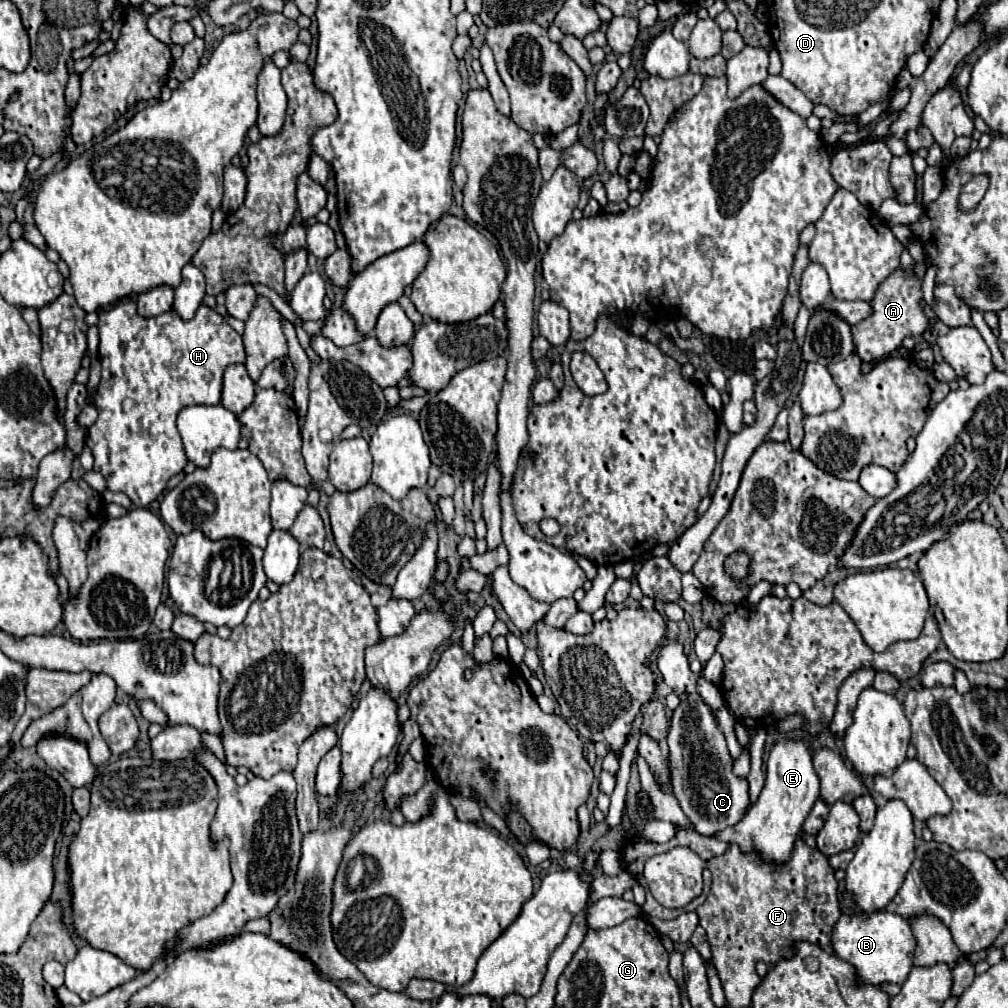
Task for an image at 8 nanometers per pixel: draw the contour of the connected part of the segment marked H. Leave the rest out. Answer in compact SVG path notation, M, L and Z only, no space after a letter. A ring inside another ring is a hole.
M125 297L121 299L119 303L113 305L113 309L107 309L99 315L99 359L101 359L101 381L99 381L99 387L97 387L97 393L95 393L95 407L99 411L99 417L97 421L89 427L87 431L87 445L93 453L93 459L95 459L95 465L93 465L93 471L99 471L105 481L107 481L107 489L117 493L127 493L127 497L131 499L131 503L135 507L149 507L151 501L155 501L167 487L169 479L175 477L177 473L183 471L183 467L187 465L187 455L185 455L185 449L183 449L183 441L181 437L177 435L177 427L175 427L175 419L179 415L179 411L183 407L189 407L189 405L217 405L221 401L221 391L223 391L223 373L227 369L227 365L231 363L243 363L245 361L245 347L243 347L243 339L241 335L237 335L231 325L227 323L225 317L221 317L215 309L207 307L207 305L199 305L199 309L195 311L195 317L189 319L189 321L183 321L173 309L163 313L163 315L157 315L157 317L141 317L137 313L137 305L133 299Z

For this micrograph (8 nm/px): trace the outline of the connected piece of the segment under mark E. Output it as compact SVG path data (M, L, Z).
M781 739L773 745L767 759L767 779L757 803L745 813L745 817L723 831L717 831L717 839L733 841L741 849L757 849L765 859L787 861L795 839L801 833L805 817L813 803L819 799L819 777L813 769L813 751L805 739Z

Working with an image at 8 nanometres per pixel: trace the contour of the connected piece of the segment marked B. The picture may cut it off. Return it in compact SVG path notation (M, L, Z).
M885 909L869 917L861 917L859 913L845 913L833 929L833 949L837 957L841 957L857 969L857 975L863 983L901 985L913 967L915 935L907 919Z

